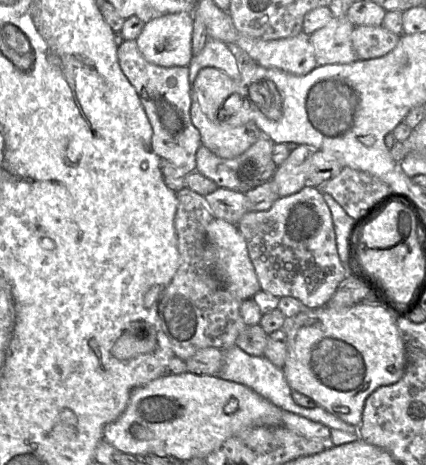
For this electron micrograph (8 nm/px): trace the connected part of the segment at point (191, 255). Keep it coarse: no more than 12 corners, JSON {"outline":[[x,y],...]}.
{"outline":[[176,195],[179,267],[158,315],[174,354],[234,346],[243,300],[217,277],[215,217]]}

